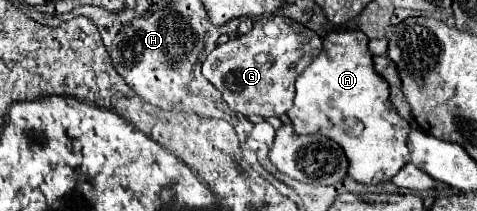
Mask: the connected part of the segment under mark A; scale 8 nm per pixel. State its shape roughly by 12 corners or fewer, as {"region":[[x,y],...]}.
{"region":[[334,29],[288,111],[360,183],[390,181],[410,123],[376,75],[368,37]]}

